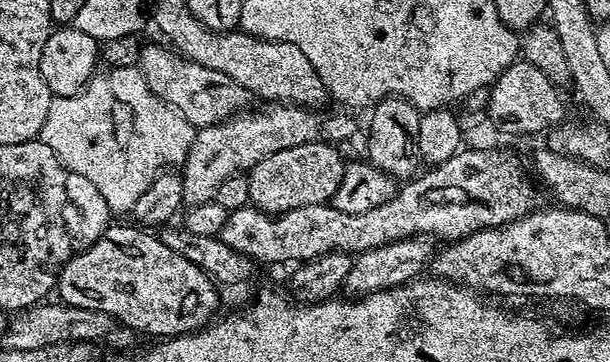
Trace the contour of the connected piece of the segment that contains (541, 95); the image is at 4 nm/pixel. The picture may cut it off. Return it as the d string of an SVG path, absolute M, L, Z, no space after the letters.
M525 62L509 64L488 89L488 115L490 120L502 132L511 132L514 136L526 136L529 132L545 133L555 124L563 123L562 96L559 85L549 80L543 72L536 70L536 66Z

